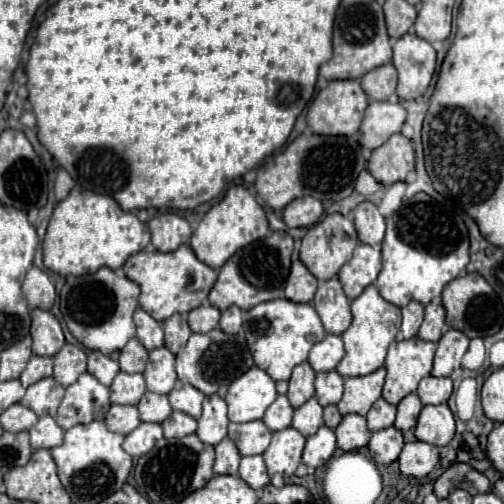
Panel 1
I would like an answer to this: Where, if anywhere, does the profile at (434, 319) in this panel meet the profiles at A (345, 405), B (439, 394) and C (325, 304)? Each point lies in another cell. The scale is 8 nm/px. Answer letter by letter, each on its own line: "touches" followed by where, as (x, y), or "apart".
A: apart
B: apart
C: apart

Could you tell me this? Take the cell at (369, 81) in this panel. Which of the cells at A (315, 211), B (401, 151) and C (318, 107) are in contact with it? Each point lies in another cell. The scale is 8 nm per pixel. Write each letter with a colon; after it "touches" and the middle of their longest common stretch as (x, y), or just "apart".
A: apart
B: apart
C: touches (363, 90)

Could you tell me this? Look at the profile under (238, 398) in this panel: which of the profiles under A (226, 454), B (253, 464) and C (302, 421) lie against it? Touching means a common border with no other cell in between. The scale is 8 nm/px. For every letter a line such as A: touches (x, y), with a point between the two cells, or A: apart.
A: apart
B: apart
C: apart

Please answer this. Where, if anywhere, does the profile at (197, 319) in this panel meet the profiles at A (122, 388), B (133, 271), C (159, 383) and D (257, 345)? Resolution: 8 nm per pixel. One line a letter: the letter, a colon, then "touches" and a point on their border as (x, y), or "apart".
A: apart
B: touches (196, 306)
C: apart
D: apart

